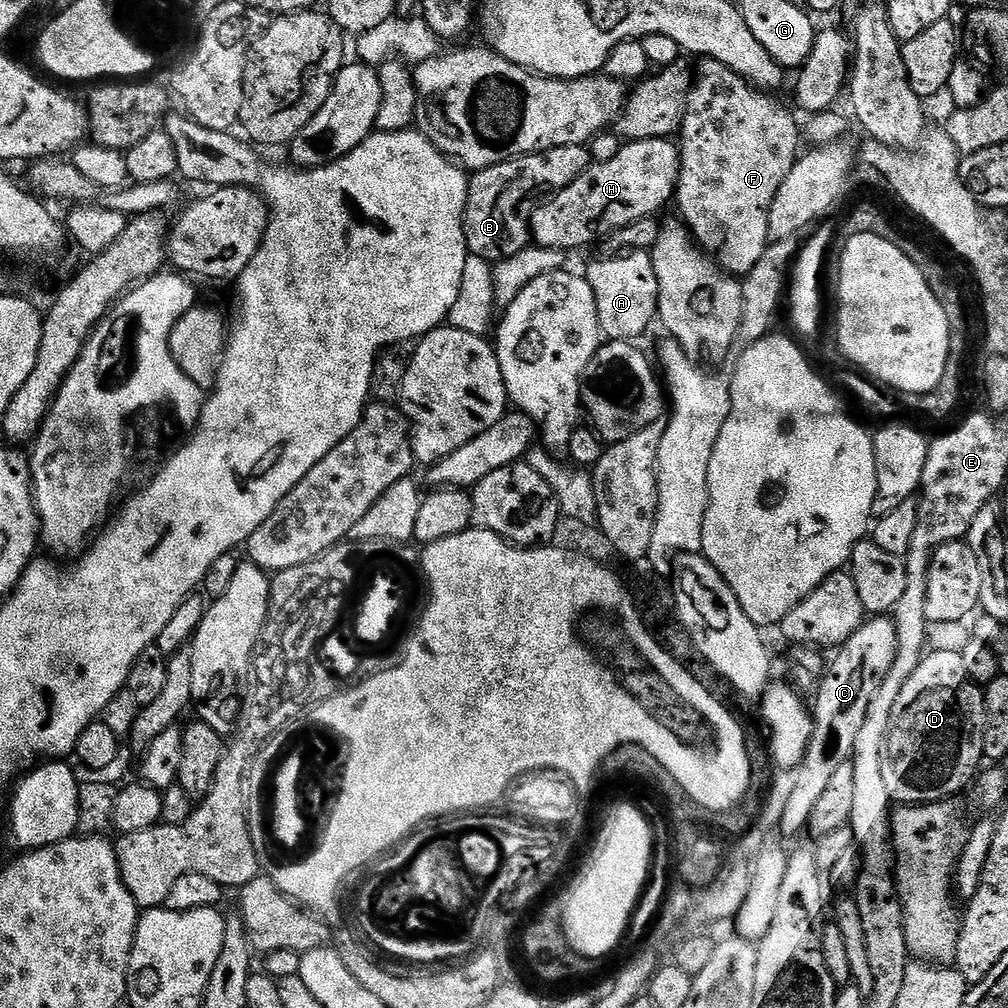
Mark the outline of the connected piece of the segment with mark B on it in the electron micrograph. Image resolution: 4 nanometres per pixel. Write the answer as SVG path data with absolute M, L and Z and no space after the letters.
M583 144L558 146L545 152L515 156L481 172L471 173L464 211L464 233L469 253L480 260L499 262L529 247L532 240L532 209L574 182L593 163Z

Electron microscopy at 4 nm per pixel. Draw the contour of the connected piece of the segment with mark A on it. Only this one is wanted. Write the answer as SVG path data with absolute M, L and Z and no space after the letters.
M630 252L623 256L599 258L586 271L590 290L594 290L594 302L598 302L600 331L608 340L639 341L639 336L657 319L658 278L654 275L654 264L648 252Z

